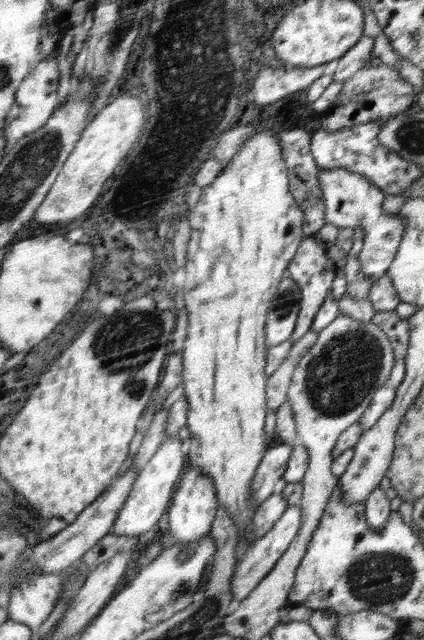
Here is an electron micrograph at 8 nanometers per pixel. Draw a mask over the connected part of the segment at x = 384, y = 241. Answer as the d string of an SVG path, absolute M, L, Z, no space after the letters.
M344 167L320 169L319 181L325 200L325 221L329 225L340 227L361 227L364 231L361 269L375 279L383 277L389 266L395 262L396 253L403 239L406 225L396 213L389 214L383 210L383 192L374 183L360 173L353 173Z

